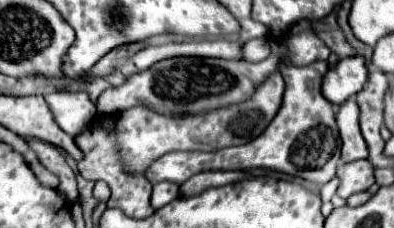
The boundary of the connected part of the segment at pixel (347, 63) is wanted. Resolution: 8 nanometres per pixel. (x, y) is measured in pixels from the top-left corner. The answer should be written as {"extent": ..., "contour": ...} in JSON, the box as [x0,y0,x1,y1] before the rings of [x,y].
{"extent":[321,56,367,106],"contour":[[[361,56],[345,58],[335,68],[331,68],[321,80],[321,94],[335,106],[343,100],[355,96],[367,80],[365,60]]]}

